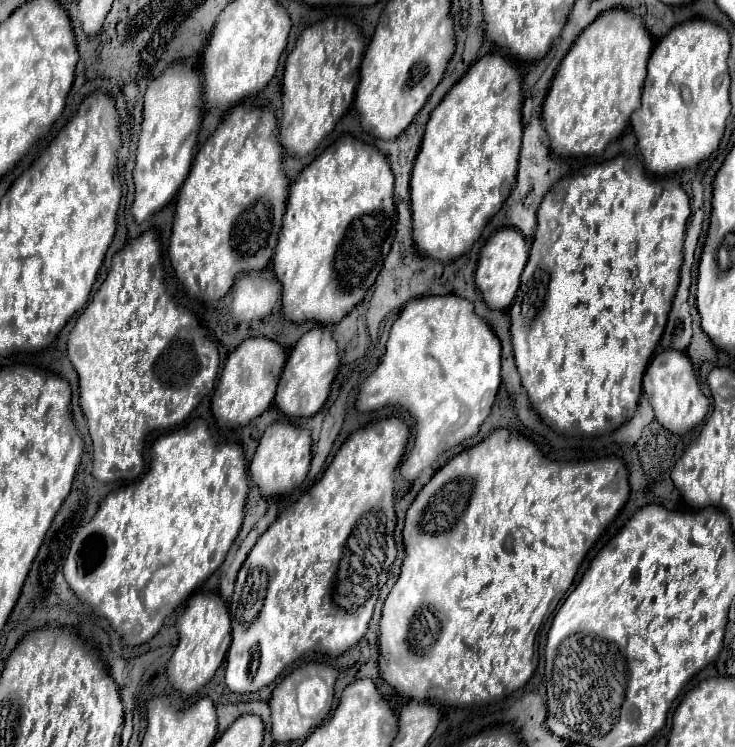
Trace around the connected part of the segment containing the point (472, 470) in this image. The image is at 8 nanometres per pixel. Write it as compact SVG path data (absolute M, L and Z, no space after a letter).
M496 429L480 441L478 445L458 453L452 457L436 475L422 487L416 501L410 505L406 513L404 525L404 547L406 557L402 563L400 577L392 587L390 595L384 601L382 619L380 619L380 659L378 667L386 683L390 683L400 695L416 699L416 701L440 701L446 705L460 705L470 703L474 699L492 699L502 693L512 693L520 689L530 675L534 673L532 653L534 653L534 639L544 623L544 619L552 613L554 605L564 597L568 587L572 585L578 567L588 553L588 549L596 543L600 533L608 527L610 521L618 515L630 495L628 487L628 469L622 459L610 455L604 459L590 459L590 461L574 461L574 463L558 463L550 461L532 441L522 437L512 429Z

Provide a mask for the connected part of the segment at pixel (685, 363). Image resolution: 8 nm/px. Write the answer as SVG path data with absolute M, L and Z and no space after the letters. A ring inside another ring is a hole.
M664 349L664 351L656 353L642 379L642 389L654 409L656 421L678 435L684 435L684 433L692 431L694 427L698 427L704 421L708 407L710 407L708 399L704 397L704 393L698 387L694 367L684 351Z

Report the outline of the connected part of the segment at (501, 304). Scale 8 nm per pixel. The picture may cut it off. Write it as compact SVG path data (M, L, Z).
M498 229L480 249L480 259L476 267L476 287L482 293L484 303L490 309L508 309L518 287L520 287L520 275L528 261L530 245L526 243L524 235L518 229Z

